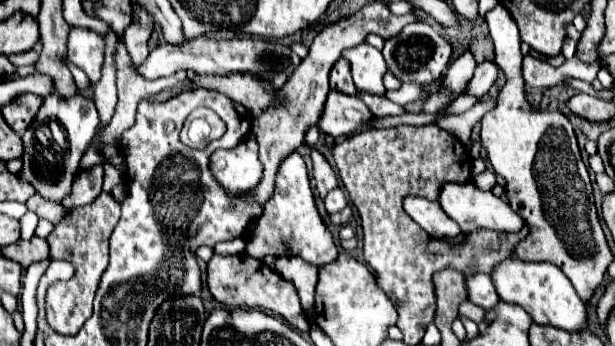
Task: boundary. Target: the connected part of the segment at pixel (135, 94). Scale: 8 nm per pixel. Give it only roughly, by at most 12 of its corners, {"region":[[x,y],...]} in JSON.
{"region":[[124,38],[114,50],[118,104],[102,142],[116,146],[134,126],[136,106],[174,76],[146,80],[136,74]]}

